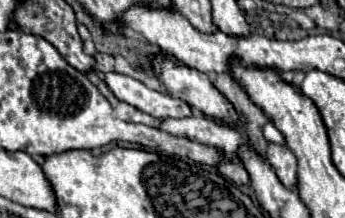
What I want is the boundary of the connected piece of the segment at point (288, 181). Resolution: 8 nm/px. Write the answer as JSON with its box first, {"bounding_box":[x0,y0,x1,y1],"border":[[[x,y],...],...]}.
{"bounding_box":[266,144,296,190],"border":[[[270,144],[266,158],[270,162],[270,166],[274,168],[278,180],[290,188],[296,190],[296,156],[286,148],[286,146],[278,146],[278,144]]]}

